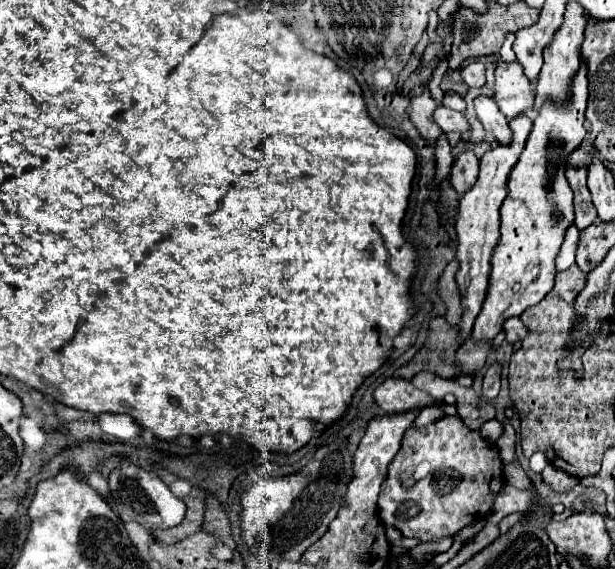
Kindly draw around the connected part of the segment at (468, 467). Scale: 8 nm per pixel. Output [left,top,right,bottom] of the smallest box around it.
[381,415,503,543]

